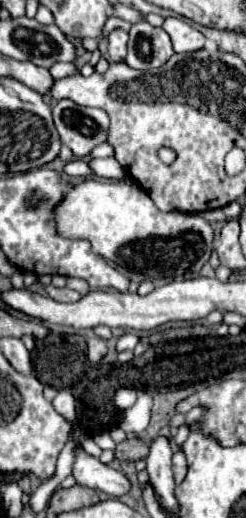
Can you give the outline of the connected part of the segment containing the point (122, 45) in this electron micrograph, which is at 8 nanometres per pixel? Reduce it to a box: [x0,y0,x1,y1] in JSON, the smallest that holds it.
[107,29,129,63]

